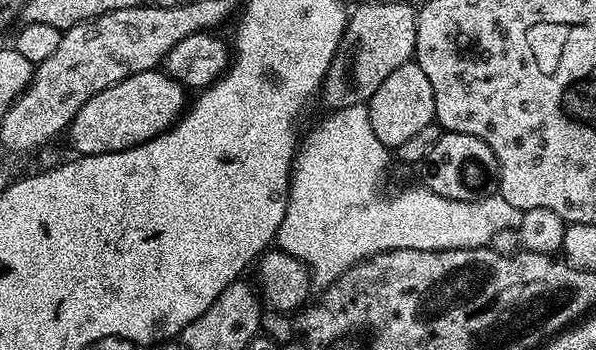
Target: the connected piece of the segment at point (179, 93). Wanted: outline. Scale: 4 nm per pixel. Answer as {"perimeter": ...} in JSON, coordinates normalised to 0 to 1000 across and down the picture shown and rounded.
{"perimeter":[[[267,194],[218,214],[158,271],[114,354],[111,394],[138,449],[171,443],[245,409],[302,343],[312,311],[312,257]]]}

